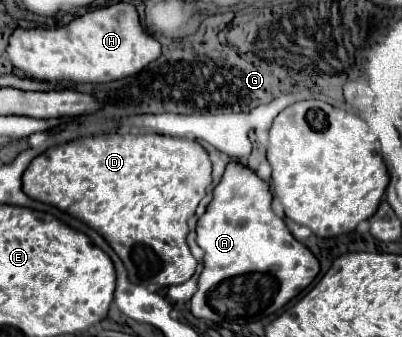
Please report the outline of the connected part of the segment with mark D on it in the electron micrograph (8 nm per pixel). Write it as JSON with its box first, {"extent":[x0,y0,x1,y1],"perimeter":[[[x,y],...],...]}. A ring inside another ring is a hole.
{"extent":[22,134,212,288],"perimeter":[[[162,134],[86,136],[48,148],[36,156],[22,176],[22,190],[30,198],[52,204],[94,228],[120,256],[132,284],[156,284],[164,288],[182,284],[196,272],[196,260],[186,244],[188,218],[206,196],[206,186],[212,182],[210,172],[212,164],[198,142]]]}

